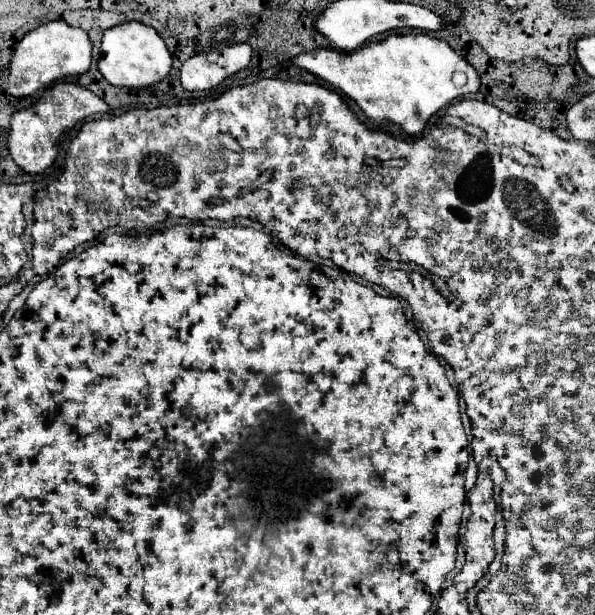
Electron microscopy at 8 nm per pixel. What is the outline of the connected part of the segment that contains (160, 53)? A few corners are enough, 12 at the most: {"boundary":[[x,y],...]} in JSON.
{"boundary":[[140,22],[104,32],[102,76],[148,88],[172,70],[160,34]]}

